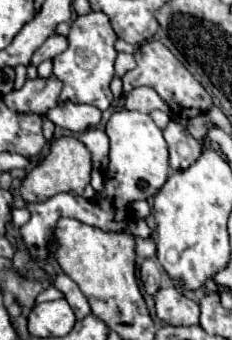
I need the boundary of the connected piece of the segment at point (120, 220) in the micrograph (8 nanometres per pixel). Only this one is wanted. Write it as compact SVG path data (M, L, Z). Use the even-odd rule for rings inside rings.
M126 109L112 113L110 121L106 123L106 135L110 137L110 153L108 153L110 163L108 163L108 169L104 171L104 187L102 187L102 191L98 191L98 193L96 193L96 197L94 197L94 199L86 199L86 197L80 197L80 195L72 195L72 193L58 193L58 195L50 197L50 199L48 199L48 201L44 201L44 203L28 205L28 209L30 209L30 213L32 213L32 217L30 217L30 221L28 221L26 225L22 225L18 231L20 231L22 241L24 241L28 247L34 247L34 255L36 255L36 259L38 259L38 261L46 261L46 257L48 257L50 249L52 249L52 247L56 247L56 233L54 233L54 229L56 229L56 223L58 223L62 217L70 217L70 219L78 219L78 221L90 221L90 225L92 225L92 227L98 227L98 229L102 229L102 231L112 231L112 233L120 233L120 231L122 231L122 233L132 235L132 233L128 231L128 217L130 217L130 207L132 207L132 203L136 203L136 201L140 201L140 199L150 199L150 197L154 197L154 195L158 193L158 189L162 189L162 185L166 183L166 179L168 179L168 175L170 175L170 165L168 165L168 145L166 145L166 139L162 137L162 131L158 129L158 125L152 121L152 117L150 117L148 113L140 113L140 111L126 111Z

